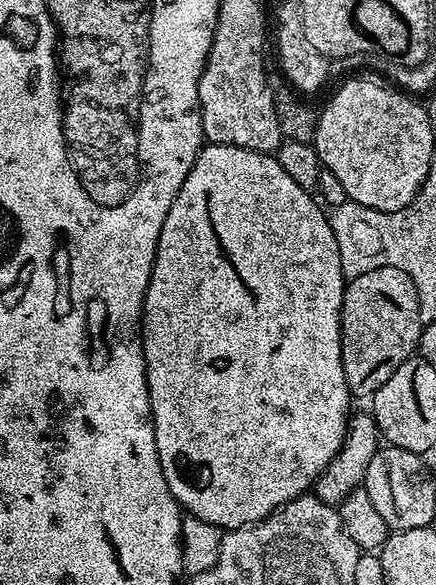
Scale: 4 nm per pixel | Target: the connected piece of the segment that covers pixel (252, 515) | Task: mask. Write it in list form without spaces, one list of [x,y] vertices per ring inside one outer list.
[[[208,143],[201,147],[186,181],[182,181],[182,189],[178,189],[178,193],[174,197],[174,205],[170,205],[170,213],[166,213],[166,221],[162,221],[162,233],[158,237],[154,269],[144,294],[144,317],[142,320],[146,381],[148,382],[148,396],[152,406],[152,424],[154,425],[154,441],[156,442],[158,461],[162,465],[166,485],[170,485],[170,493],[191,518],[201,519],[206,521],[208,526],[218,527],[224,531],[233,531],[239,527],[251,527],[253,523],[260,523],[263,519],[267,519],[269,515],[273,515],[280,507],[285,507],[291,499],[297,499],[300,495],[305,494],[326,469],[326,465],[330,465],[330,461],[334,461],[338,449],[342,449],[342,441],[344,440],[344,434],[348,431],[348,420],[350,418],[350,410],[348,411],[350,392],[346,385],[346,373],[342,373],[342,345],[340,344],[340,310],[344,300],[345,286],[346,276],[342,273],[342,261],[338,257],[338,241],[334,237],[331,218],[326,214],[325,208],[314,198],[313,192],[302,189],[302,185],[295,183],[286,174],[286,169],[282,169],[282,165],[278,165],[275,154],[251,151],[250,149],[242,149],[234,145],[222,145],[221,143]]]

